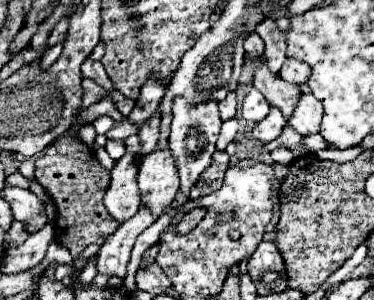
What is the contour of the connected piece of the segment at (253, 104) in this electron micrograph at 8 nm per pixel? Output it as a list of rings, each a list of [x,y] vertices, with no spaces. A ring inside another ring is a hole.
[[[252,89],[242,103],[242,117],[250,123],[260,123],[268,115],[268,111],[270,105],[266,103],[266,99],[262,99],[262,93]]]

